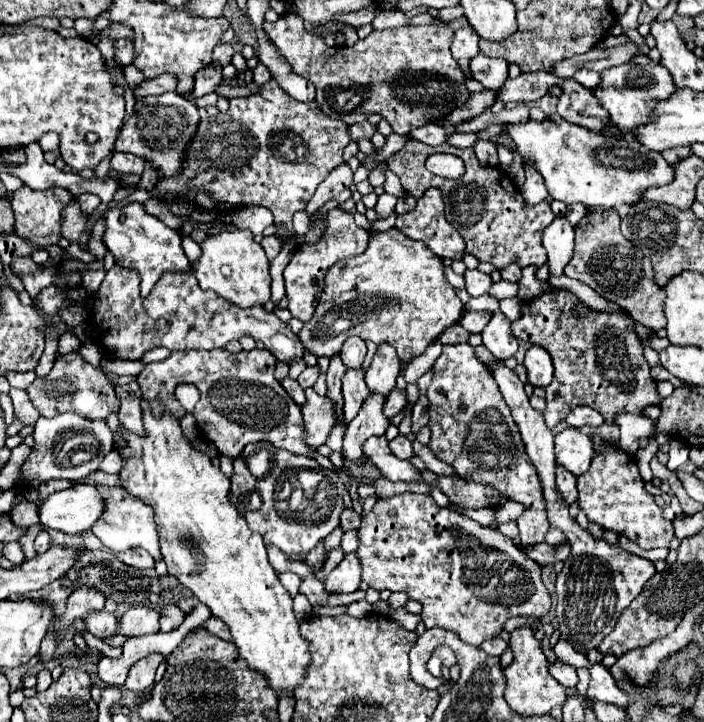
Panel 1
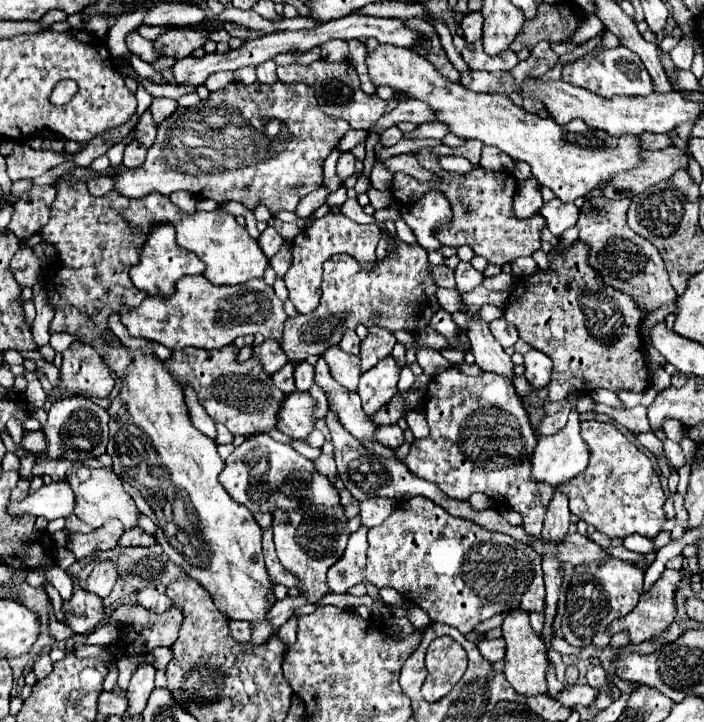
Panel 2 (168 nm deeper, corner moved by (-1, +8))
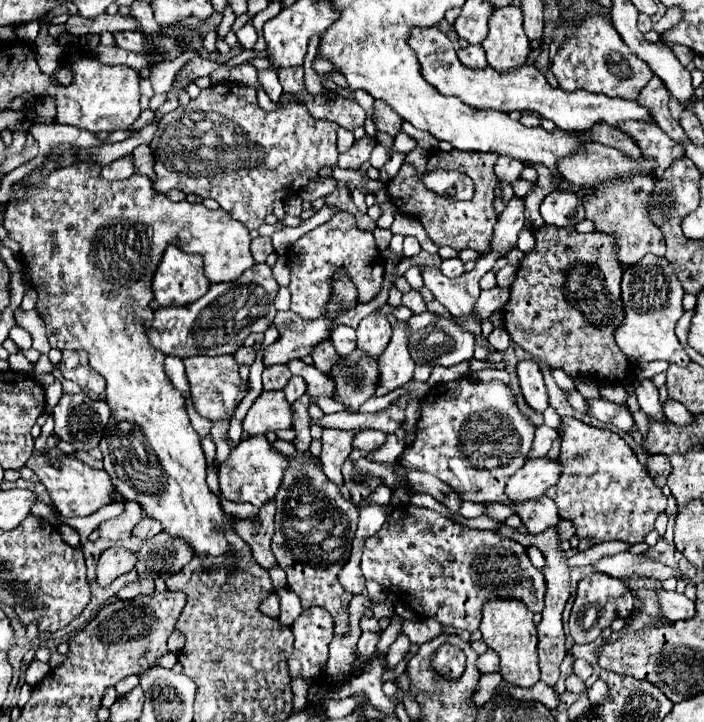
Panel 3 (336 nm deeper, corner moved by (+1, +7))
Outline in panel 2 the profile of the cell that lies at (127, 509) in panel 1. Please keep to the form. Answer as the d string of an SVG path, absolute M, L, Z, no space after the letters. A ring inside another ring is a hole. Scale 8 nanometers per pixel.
M72 465L66 471L64 477L66 483L70 483L74 495L76 495L76 507L74 507L74 515L88 523L90 527L100 527L102 523L106 523L108 519L120 519L124 523L126 529L132 529L138 525L138 509L134 505L134 501L130 499L130 495L124 491L122 481L114 475L112 469L108 467L88 467L88 465Z

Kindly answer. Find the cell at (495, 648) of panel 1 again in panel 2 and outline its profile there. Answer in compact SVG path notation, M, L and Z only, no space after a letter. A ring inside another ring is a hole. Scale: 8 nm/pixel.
M504 639L482 641L482 643L478 643L478 649L480 649L480 653L482 653L482 657L484 657L484 659L488 659L490 663L496 663L496 661L504 659L506 643L504 643Z

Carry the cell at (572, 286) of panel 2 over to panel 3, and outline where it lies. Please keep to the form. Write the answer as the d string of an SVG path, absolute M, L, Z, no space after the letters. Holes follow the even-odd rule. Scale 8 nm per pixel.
M544 226L536 236L536 248L526 254L518 268L518 276L510 286L510 300L504 308L504 328L512 340L542 360L548 368L564 370L568 376L592 378L596 382L626 382L636 364L632 364L614 340L614 332L624 324L626 312L620 296L622 268L614 254L612 236L600 236L598 232L580 234L574 228Z

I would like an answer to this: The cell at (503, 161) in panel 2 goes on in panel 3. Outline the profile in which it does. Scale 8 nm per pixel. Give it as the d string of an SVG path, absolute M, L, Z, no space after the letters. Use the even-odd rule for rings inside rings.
M498 156L494 172L496 172L498 180L510 184L510 182L514 182L514 180L520 178L522 168L524 168L524 164L520 164L518 160L512 160L512 158L506 158L506 156Z

